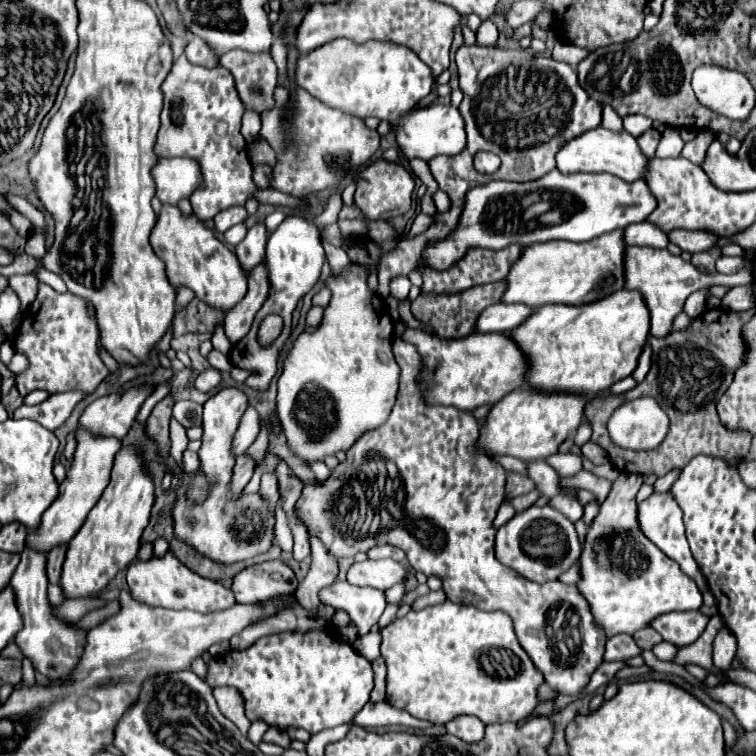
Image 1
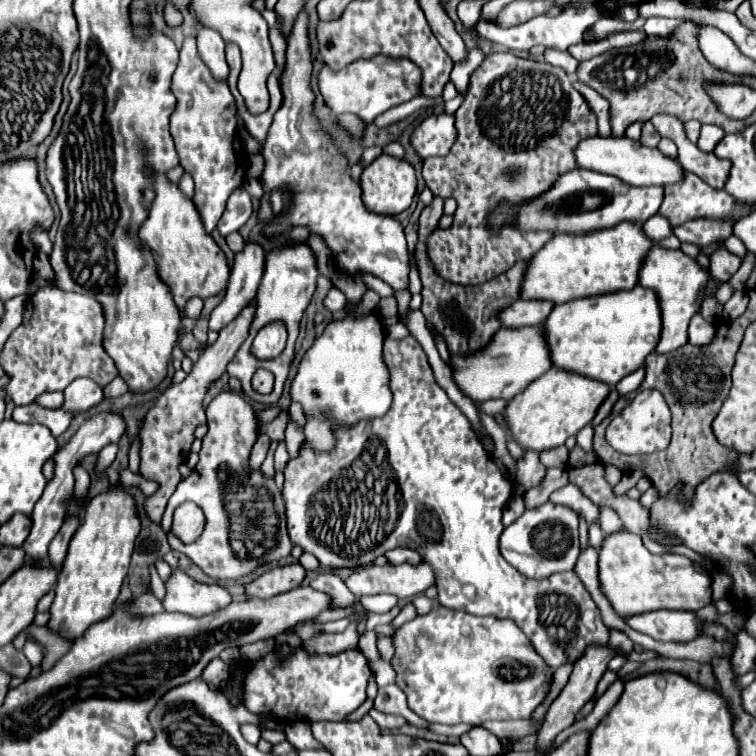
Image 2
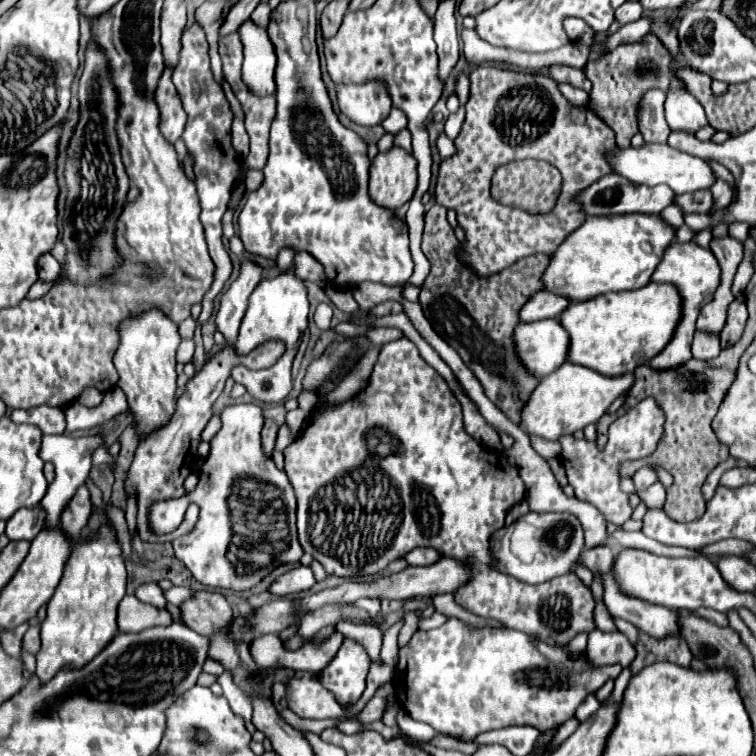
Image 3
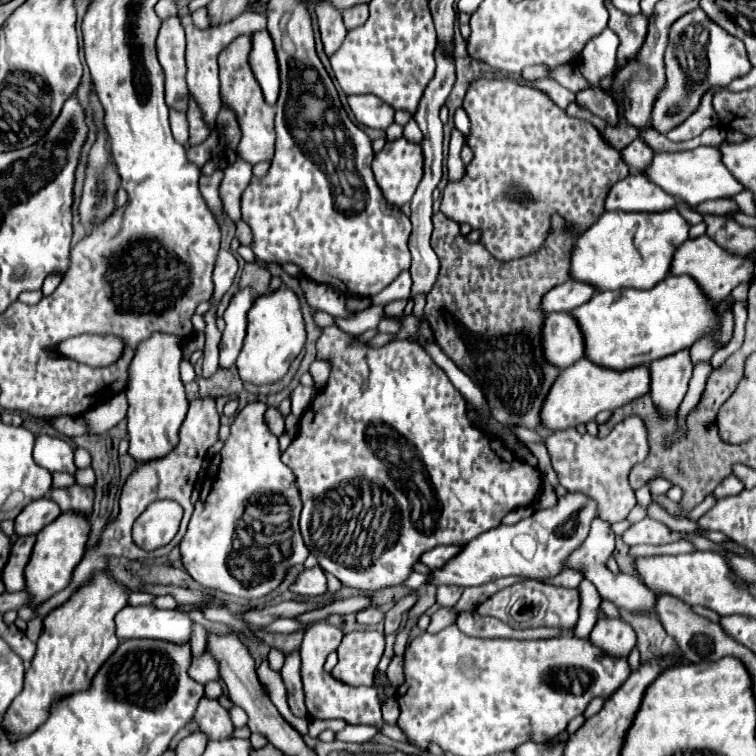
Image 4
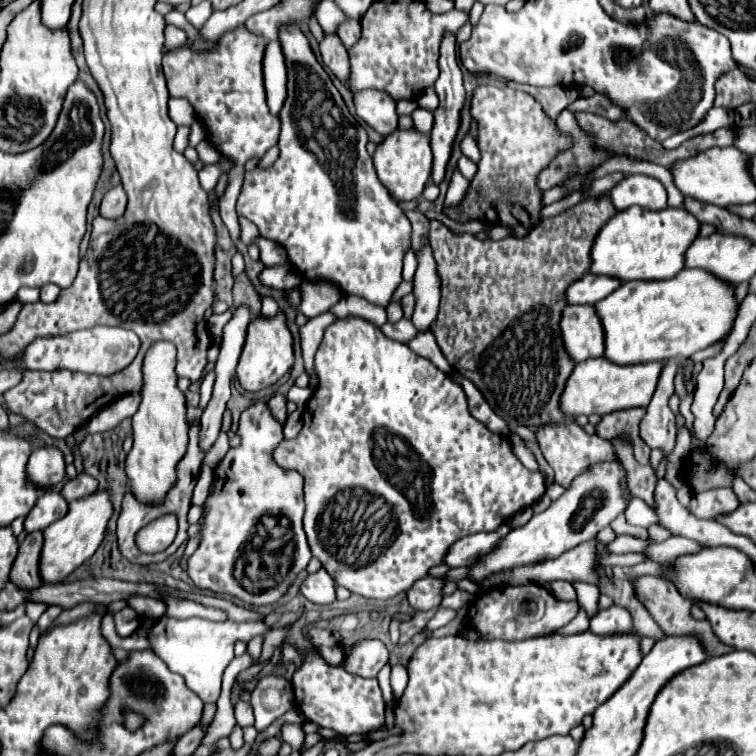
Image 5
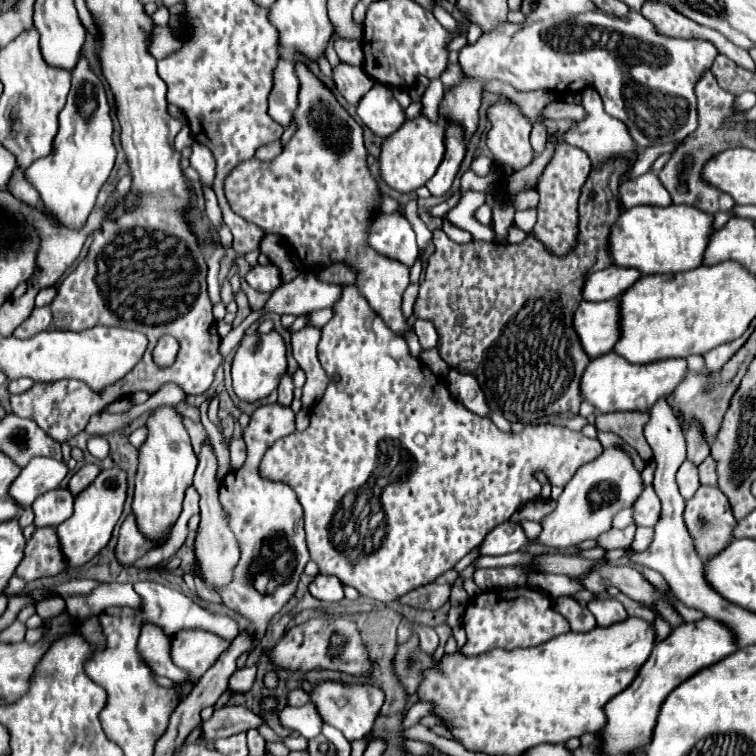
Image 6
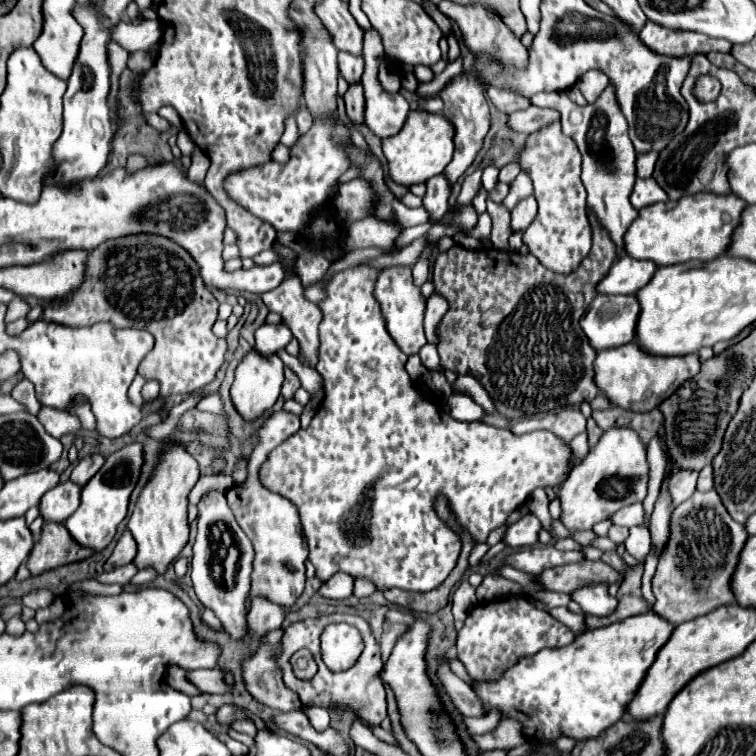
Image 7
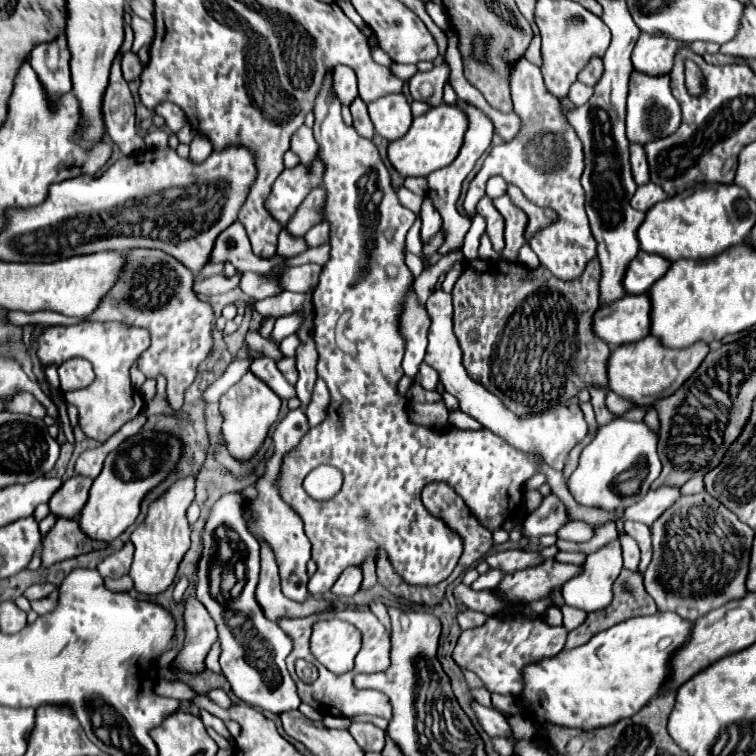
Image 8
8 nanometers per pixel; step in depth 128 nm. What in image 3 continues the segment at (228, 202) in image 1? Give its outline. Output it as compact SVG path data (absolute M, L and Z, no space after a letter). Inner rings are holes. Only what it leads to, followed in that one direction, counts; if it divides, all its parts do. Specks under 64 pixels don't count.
M192 24L182 34L182 50L180 50L180 58L178 58L178 64L174 68L174 74L172 74L172 82L178 90L178 96L182 100L184 110L188 114L188 122L186 122L184 132L182 132L182 140L186 144L190 158L192 158L192 168L194 168L194 174L196 174L196 190L198 190L200 208L202 208L200 220L202 220L202 226L204 226L210 256L216 264L216 280L214 280L210 292L202 300L202 314L198 318L198 322L204 324L208 320L208 316L212 314L214 298L220 294L220 290L224 288L224 282L228 280L228 276L232 272L232 262L230 262L228 252L224 250L222 240L220 240L222 238L220 220L222 220L222 214L226 212L232 188L234 188L236 180L240 178L242 170L240 170L240 158L238 158L238 154L232 146L230 104L228 104L228 100L222 92L222 86L212 76L210 56L208 56L208 40L206 40L204 30L198 24Z

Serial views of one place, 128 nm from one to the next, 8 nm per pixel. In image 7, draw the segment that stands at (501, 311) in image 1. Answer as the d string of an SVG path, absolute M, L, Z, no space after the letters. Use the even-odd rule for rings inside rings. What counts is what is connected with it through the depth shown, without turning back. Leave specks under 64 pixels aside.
M620 256L610 272L598 282L598 294L636 294L656 272L652 264L644 264L642 260L628 260L628 256Z

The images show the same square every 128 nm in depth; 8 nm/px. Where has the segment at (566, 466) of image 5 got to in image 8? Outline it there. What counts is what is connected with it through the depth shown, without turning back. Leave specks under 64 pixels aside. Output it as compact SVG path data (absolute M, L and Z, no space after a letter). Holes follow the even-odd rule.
M328 72L312 110L316 116L314 136L318 142L318 156L326 164L322 182L328 194L324 220L328 220L332 228L330 260L322 268L320 284L314 288L314 340L320 354L318 376L330 390L330 404L326 418L310 428L300 444L284 456L278 476L280 498L298 512L306 536L312 542L312 560L318 566L308 584L312 596L328 592L344 568L362 566L366 558L376 560L378 550L388 554L394 572L410 586L434 586L446 580L458 564L460 542L448 538L448 534L436 534L436 522L430 522L428 510L420 498L424 486L436 480L450 484L456 494L462 496L466 506L474 508L476 520L494 532L522 504L526 480L536 476L544 462L540 454L518 450L486 428L462 430L452 426L450 430L434 430L410 420L406 408L408 402L398 392L398 380L404 374L404 340L400 340L396 316L400 314L402 294L412 282L412 274L404 264L404 238L418 216L398 202L396 190L390 184L390 172L372 140L362 138L352 126L344 124L340 116L340 100L332 84L332 72ZM322 464L338 468L344 476L342 490L324 502L310 498L302 486L306 474Z

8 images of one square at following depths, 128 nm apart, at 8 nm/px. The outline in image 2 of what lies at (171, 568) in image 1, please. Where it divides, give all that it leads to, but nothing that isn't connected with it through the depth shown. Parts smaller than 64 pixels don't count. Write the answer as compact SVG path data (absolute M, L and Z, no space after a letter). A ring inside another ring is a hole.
M172 570L170 578L164 582L164 588L166 596L162 606L168 612L208 614L232 602L232 596L226 588L218 584L200 584L182 570Z

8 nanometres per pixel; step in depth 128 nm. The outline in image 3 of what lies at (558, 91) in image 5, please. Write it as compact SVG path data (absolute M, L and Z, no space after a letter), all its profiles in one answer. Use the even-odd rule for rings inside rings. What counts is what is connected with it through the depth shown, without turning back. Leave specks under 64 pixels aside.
M560 84L560 90L564 90L564 94L574 102L574 104L580 104L580 106L586 106L588 108L588 102L590 102L590 94L580 90L580 88L574 88L572 84Z

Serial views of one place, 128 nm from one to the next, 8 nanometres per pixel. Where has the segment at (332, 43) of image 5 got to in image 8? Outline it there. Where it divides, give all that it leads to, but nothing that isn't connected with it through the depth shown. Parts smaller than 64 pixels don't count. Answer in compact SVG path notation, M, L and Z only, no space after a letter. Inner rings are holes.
M356 98L350 104L350 110L352 110L352 118L354 118L354 130L360 136L364 136L364 138L372 138L374 136L374 128L372 128L372 122L370 122L370 116L368 116L364 100Z

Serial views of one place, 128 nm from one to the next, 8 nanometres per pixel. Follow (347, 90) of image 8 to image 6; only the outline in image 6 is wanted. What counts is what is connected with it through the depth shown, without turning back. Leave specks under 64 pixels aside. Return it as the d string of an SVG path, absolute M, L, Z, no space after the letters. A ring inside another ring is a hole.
M340 38L334 42L336 54L342 62L350 62L354 66L360 66L360 40L348 40L348 38Z

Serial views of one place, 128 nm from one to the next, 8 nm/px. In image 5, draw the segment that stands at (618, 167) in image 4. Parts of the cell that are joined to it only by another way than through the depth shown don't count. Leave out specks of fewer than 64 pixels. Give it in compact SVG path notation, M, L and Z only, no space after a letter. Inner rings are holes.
M476 86L470 114L478 122L478 172L462 202L446 206L444 214L462 224L472 220L500 224L506 226L514 238L524 238L540 222L540 212L544 208L538 174L560 152L572 146L572 136L558 130L556 120L552 120L530 94L512 88Z

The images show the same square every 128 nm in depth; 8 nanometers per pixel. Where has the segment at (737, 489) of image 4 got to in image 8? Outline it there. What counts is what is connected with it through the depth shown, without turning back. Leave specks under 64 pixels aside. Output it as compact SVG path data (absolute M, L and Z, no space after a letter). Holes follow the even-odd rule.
M708 492L694 496L682 496L652 524L652 546L654 556L644 572L644 586L656 600L660 612L674 612L680 618L694 622L714 608L724 606L730 600L740 600L746 594L746 574L752 548L754 530L742 524L734 512L720 504Z

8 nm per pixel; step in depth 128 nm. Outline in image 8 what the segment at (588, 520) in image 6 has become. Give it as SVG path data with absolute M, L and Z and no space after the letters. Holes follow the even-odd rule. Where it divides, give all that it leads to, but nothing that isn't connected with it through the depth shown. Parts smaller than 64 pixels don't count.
M618 418L598 428L594 440L582 450L578 468L568 478L570 494L582 506L602 510L630 508L648 494L650 484L658 478L662 470L656 442L658 436L652 434L644 422L628 422Z

